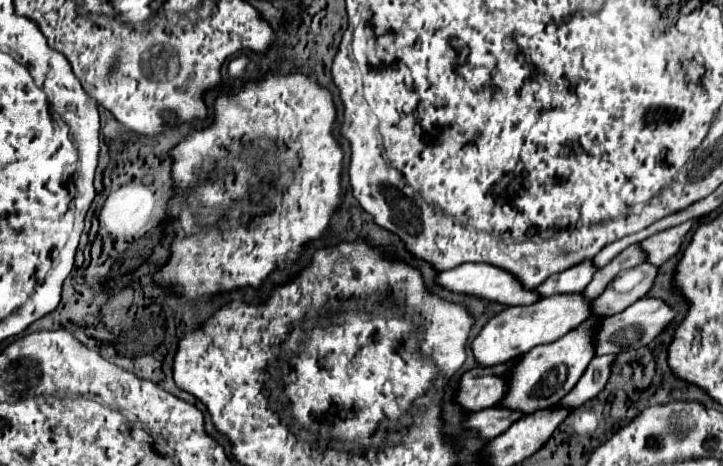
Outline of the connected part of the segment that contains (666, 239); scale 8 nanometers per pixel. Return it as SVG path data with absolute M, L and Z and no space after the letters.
M691 219L691 221L685 221L677 227L669 227L665 231L659 231L655 235L651 235L649 239L645 239L641 243L641 247L647 251L647 261L653 263L653 265L663 265L667 259L671 259L673 255L677 255L679 247L681 247L681 239L693 229L699 225L701 219Z

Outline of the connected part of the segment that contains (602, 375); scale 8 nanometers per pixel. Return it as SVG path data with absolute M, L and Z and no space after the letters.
M597 355L589 363L589 367L583 373L583 377L579 379L579 383L561 399L559 407L575 409L575 407L583 405L585 401L593 399L595 395L599 395L611 377L611 369L613 369L615 359L617 359L617 355Z

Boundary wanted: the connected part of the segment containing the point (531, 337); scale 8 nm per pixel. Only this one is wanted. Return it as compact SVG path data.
M567 293L567 295L551 295L543 297L541 301L527 305L527 307L509 307L503 313L495 315L483 331L475 337L471 349L479 365L489 367L489 365L499 365L505 363L517 355L527 353L529 349L541 345L541 343L551 343L571 329L575 329L579 323L587 321L591 315L591 301L583 293Z

